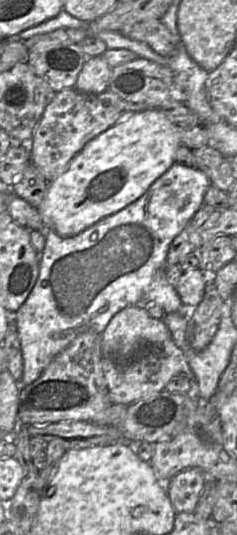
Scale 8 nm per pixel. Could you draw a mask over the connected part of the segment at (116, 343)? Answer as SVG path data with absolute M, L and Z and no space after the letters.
M142 305L119 311L102 333L102 354L112 359L129 358L144 345L172 339L162 319L151 317Z

